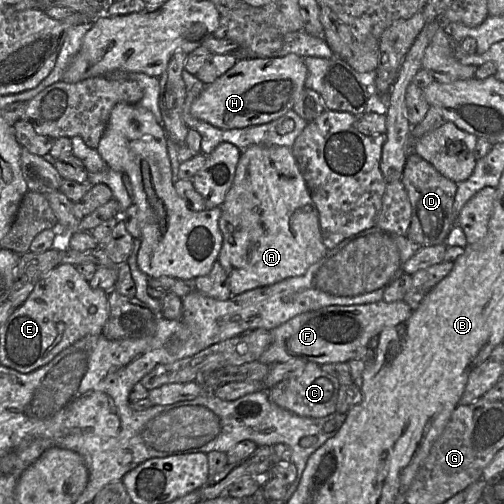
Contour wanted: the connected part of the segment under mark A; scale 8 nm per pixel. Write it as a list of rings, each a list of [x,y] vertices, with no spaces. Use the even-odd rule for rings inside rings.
[[[251,145],[242,151],[232,185],[220,208],[223,242],[217,260],[227,273],[231,295],[300,276],[328,251],[321,239],[317,209],[289,147]]]

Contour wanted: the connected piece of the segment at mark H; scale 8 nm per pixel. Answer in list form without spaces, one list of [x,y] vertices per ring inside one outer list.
[[[295,54],[274,58],[240,58],[235,65],[219,76],[192,102],[191,115],[222,130],[241,129],[269,123],[283,116],[303,89],[307,67]]]

